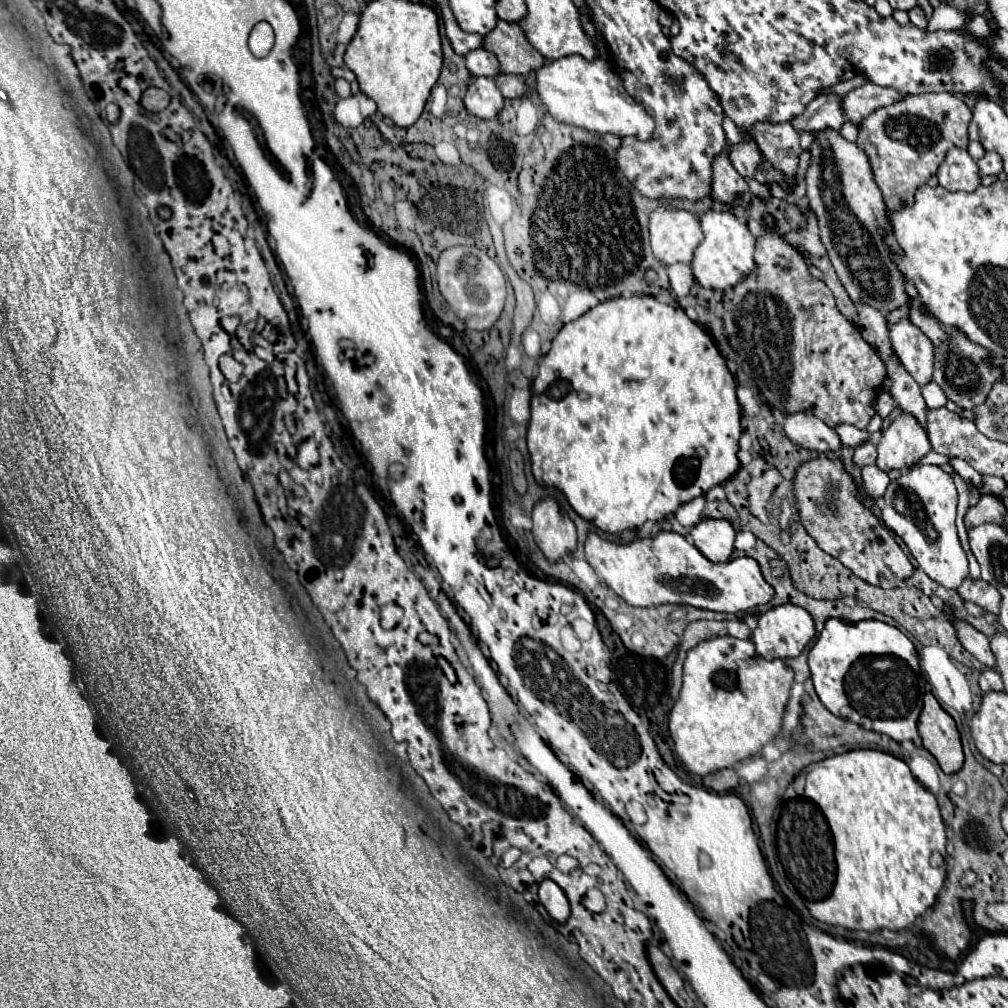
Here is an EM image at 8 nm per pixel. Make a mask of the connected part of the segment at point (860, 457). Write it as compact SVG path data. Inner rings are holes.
M871 441L865 443L865 445L855 447L855 451L853 451L853 463L855 463L857 467L873 465L875 459L877 459L877 447L875 447L875 443L871 443Z

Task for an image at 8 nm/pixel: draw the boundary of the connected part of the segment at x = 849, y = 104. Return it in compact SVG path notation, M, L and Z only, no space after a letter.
M867 83L863 87L857 87L849 93L845 93L841 97L841 109L843 109L843 115L847 121L861 125L861 121L867 119L875 109L891 105L903 97L905 95L895 91L895 89Z

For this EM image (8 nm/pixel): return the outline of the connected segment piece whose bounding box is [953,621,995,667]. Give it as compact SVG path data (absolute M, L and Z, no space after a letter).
M957 621L953 623L955 631L957 631L957 637L959 641L963 643L963 647L977 659L981 661L983 665L987 667L995 667L995 655L991 653L991 647L989 647L989 637L979 633L977 629L973 629L969 623L963 623L963 621Z

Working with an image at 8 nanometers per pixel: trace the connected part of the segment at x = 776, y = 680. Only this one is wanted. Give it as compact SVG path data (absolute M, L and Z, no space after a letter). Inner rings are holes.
M713 637L693 647L685 659L681 695L669 713L669 733L681 763L691 773L705 777L707 773L733 767L735 763L757 755L769 741L773 741L773 737L781 729L791 685L793 685L793 669L787 667L785 661L781 659L765 663L761 657L757 657L755 645L749 639L741 641L735 637Z

